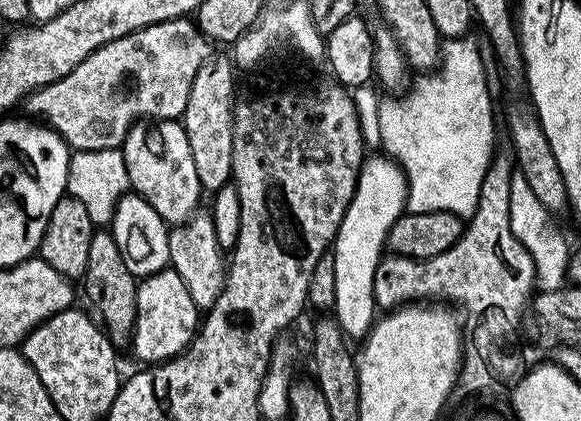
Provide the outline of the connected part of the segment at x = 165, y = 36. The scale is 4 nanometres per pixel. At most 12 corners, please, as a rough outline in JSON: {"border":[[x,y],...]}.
{"border":[[191,18],[102,45],[22,107],[73,152],[183,116]]}

